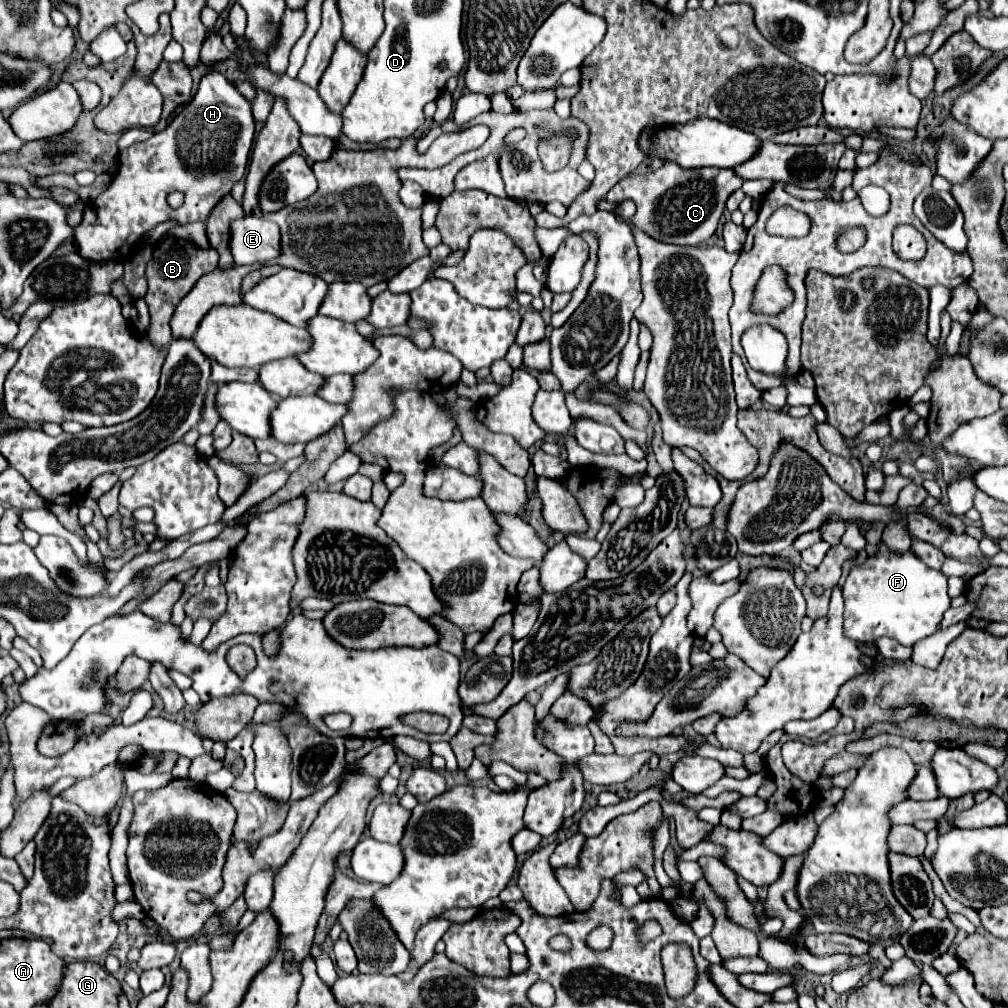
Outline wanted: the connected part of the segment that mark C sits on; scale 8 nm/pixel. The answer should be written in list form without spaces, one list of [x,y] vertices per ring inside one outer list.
[[[663,163],[661,169],[651,171],[647,175],[643,175],[641,179],[623,179],[619,181],[607,195],[609,201],[623,201],[623,199],[633,199],[637,205],[637,213],[635,217],[629,221],[633,223],[639,231],[651,235],[657,241],[663,243],[673,243],[673,245],[699,245],[703,241],[707,241],[721,219],[721,213],[725,209],[725,203],[729,199],[729,195],[733,191],[737,191],[743,185],[745,179],[739,179],[739,175],[735,175],[733,169],[713,169],[713,167],[703,167],[703,169],[683,169],[677,163]]]

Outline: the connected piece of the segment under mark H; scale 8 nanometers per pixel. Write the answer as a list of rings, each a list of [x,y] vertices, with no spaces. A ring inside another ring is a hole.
[[[215,69],[207,71],[199,81],[197,93],[191,97],[191,103],[187,103],[187,107],[183,107],[161,133],[119,153],[117,171],[111,183],[85,205],[83,221],[75,227],[77,253],[95,263],[129,259],[137,251],[135,247],[145,233],[159,223],[177,221],[179,225],[187,225],[205,221],[215,209],[215,203],[219,203],[223,195],[229,195],[233,185],[245,175],[253,135],[255,121],[251,103],[225,79],[223,73]],[[211,161],[221,163],[229,173],[211,175]],[[173,191],[183,193],[183,205],[177,209],[167,203],[167,197]]]

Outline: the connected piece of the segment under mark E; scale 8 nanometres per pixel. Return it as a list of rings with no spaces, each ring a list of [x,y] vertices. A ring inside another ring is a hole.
[[[241,217],[231,223],[229,247],[237,265],[275,261],[281,255],[279,225],[263,217]]]

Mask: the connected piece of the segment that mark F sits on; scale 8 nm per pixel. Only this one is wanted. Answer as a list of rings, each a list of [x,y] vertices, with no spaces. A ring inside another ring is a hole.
[[[883,543],[875,557],[869,557],[867,563],[855,565],[843,585],[845,597],[845,635],[849,639],[869,643],[879,637],[893,637],[899,643],[913,647],[917,641],[933,635],[939,629],[943,613],[951,607],[951,597],[947,593],[947,577],[941,571],[927,567],[915,557],[913,551],[893,553]]]

